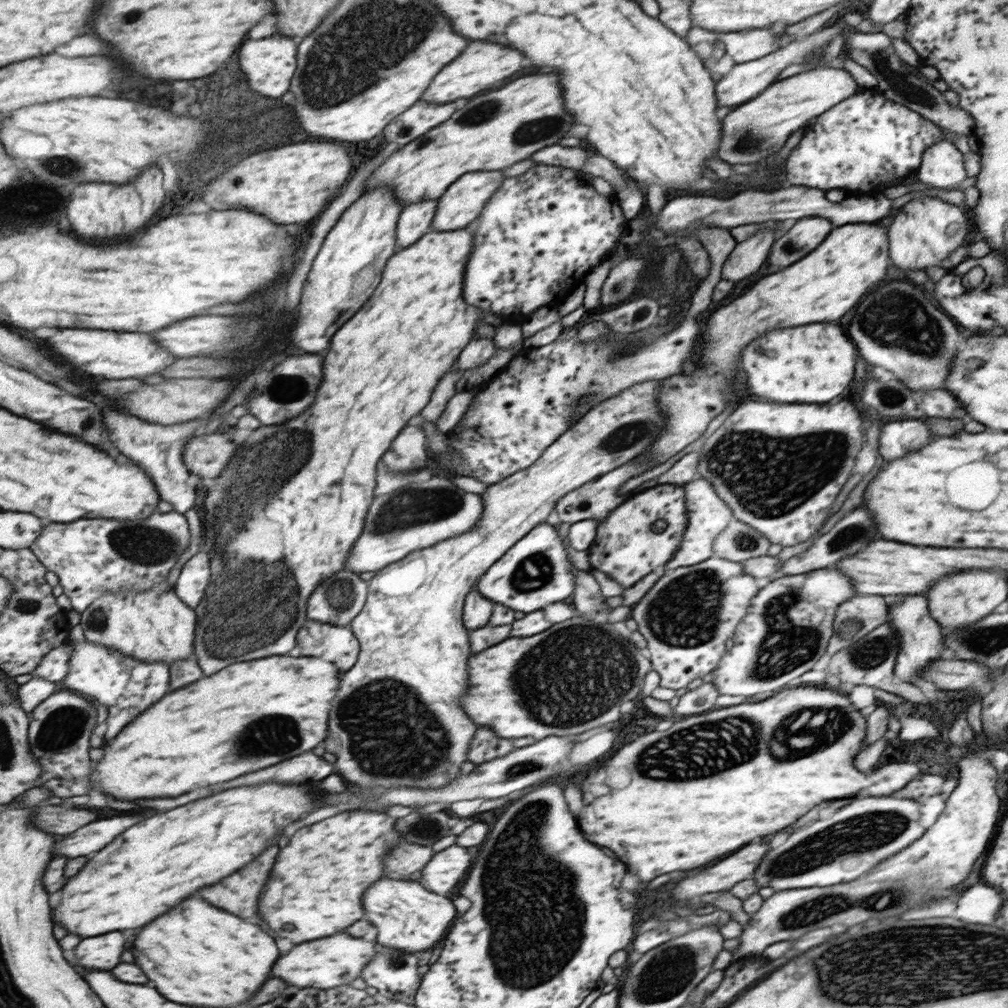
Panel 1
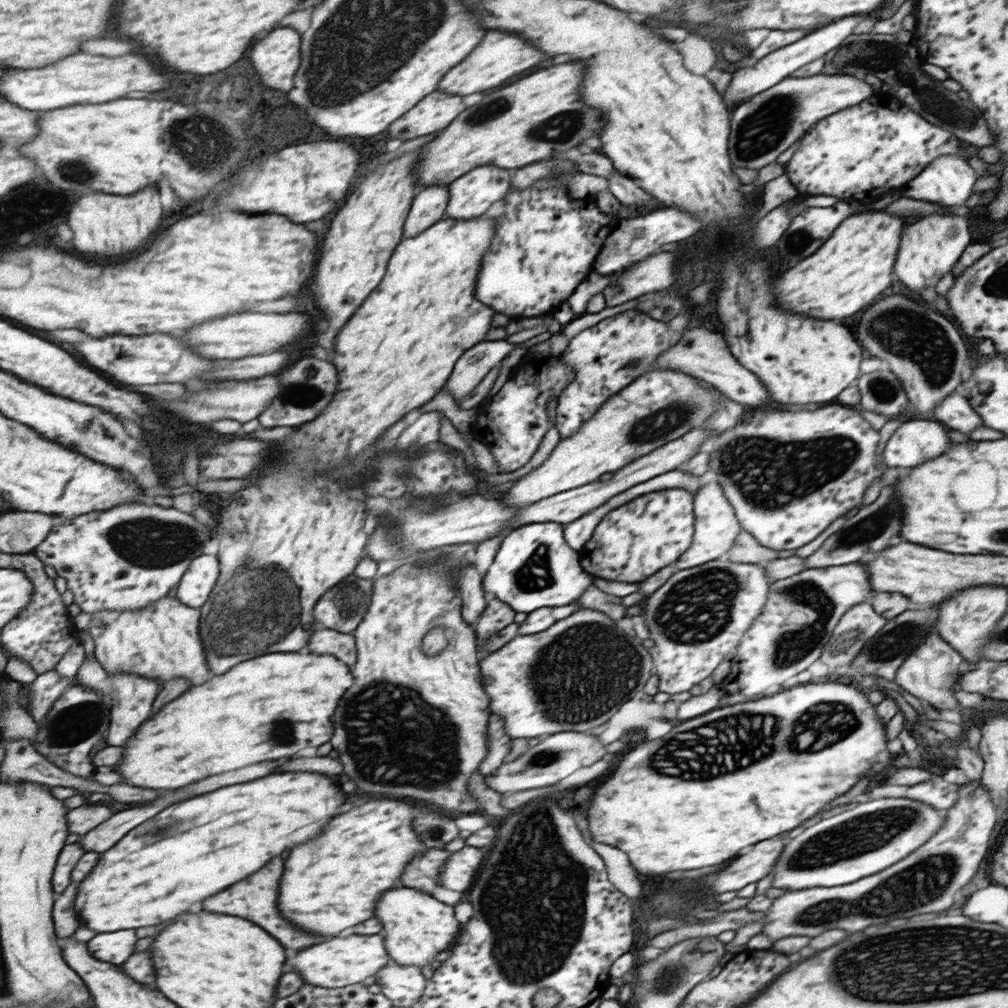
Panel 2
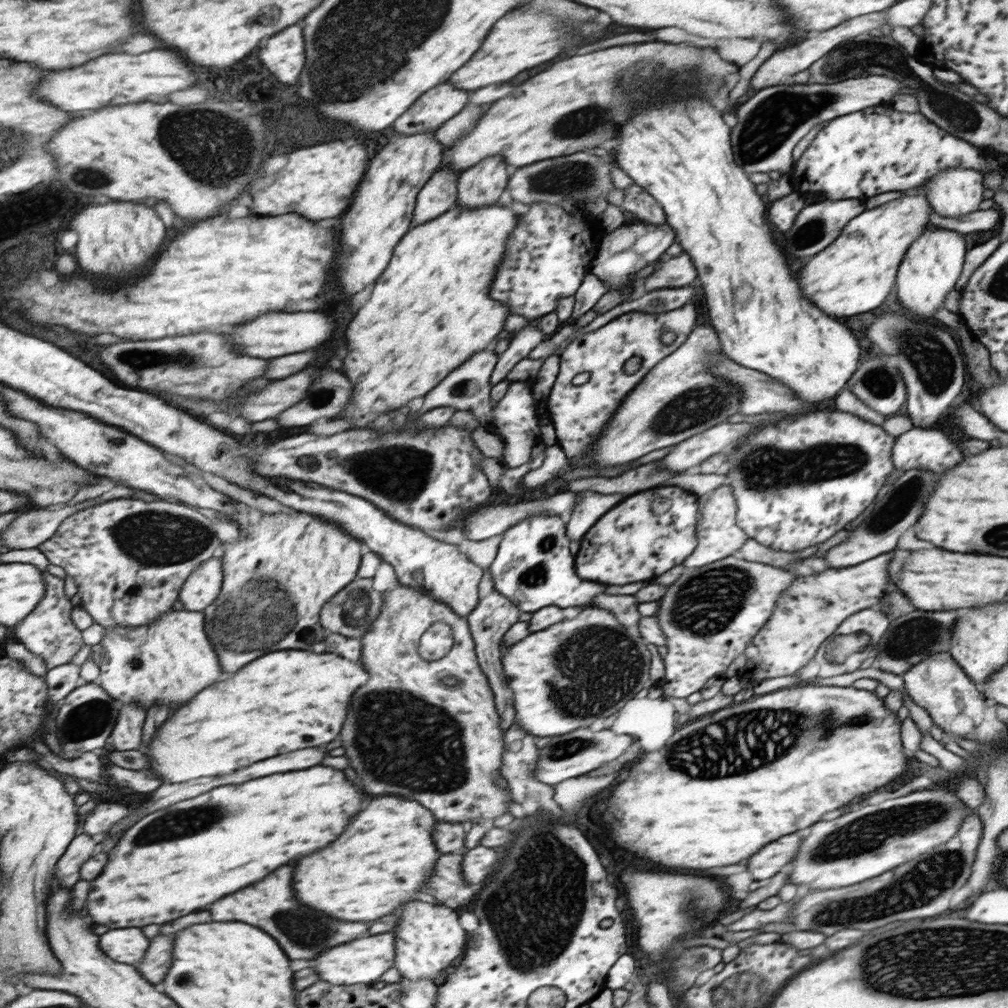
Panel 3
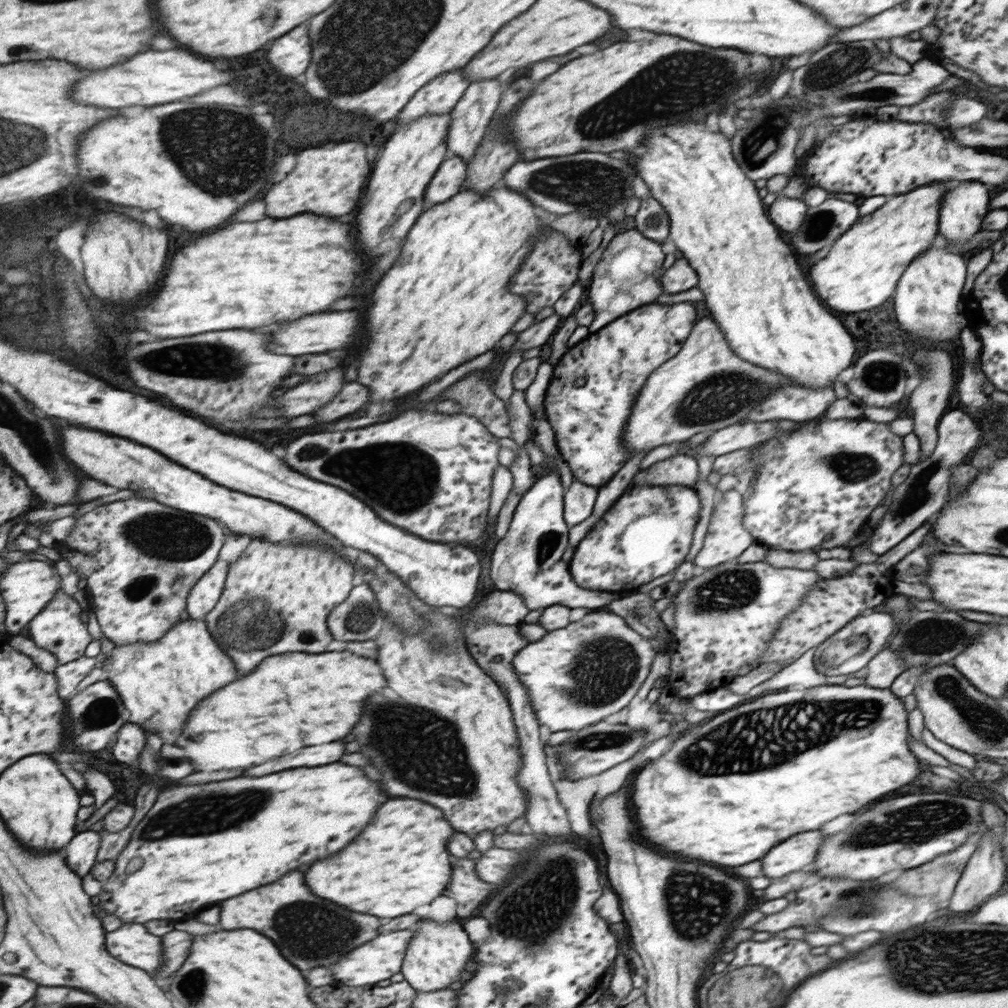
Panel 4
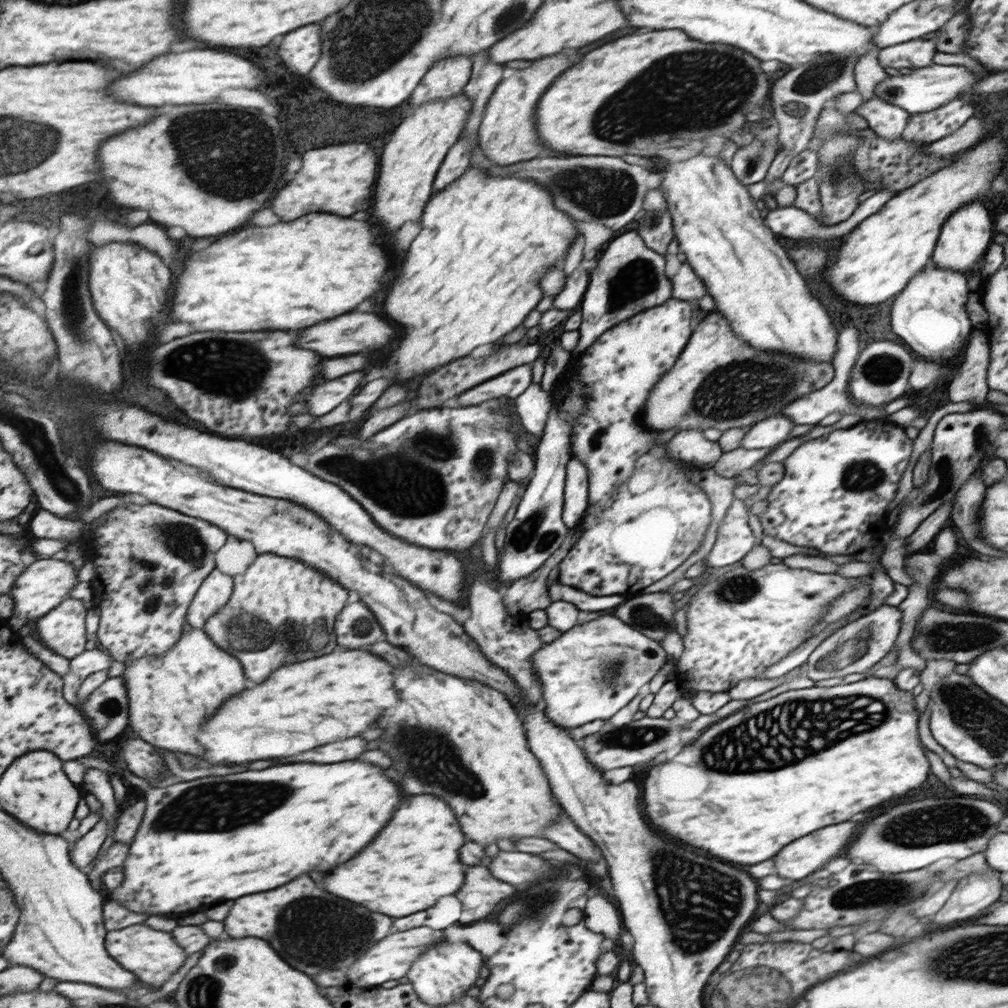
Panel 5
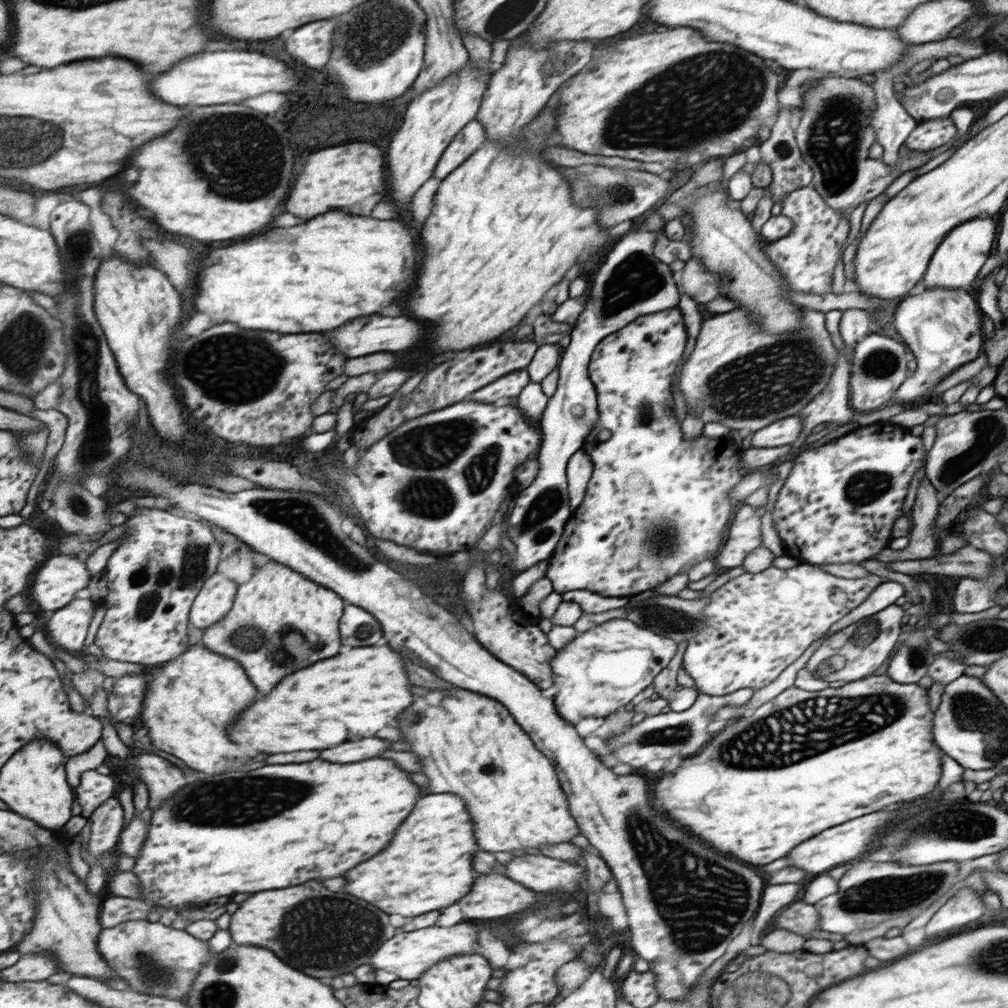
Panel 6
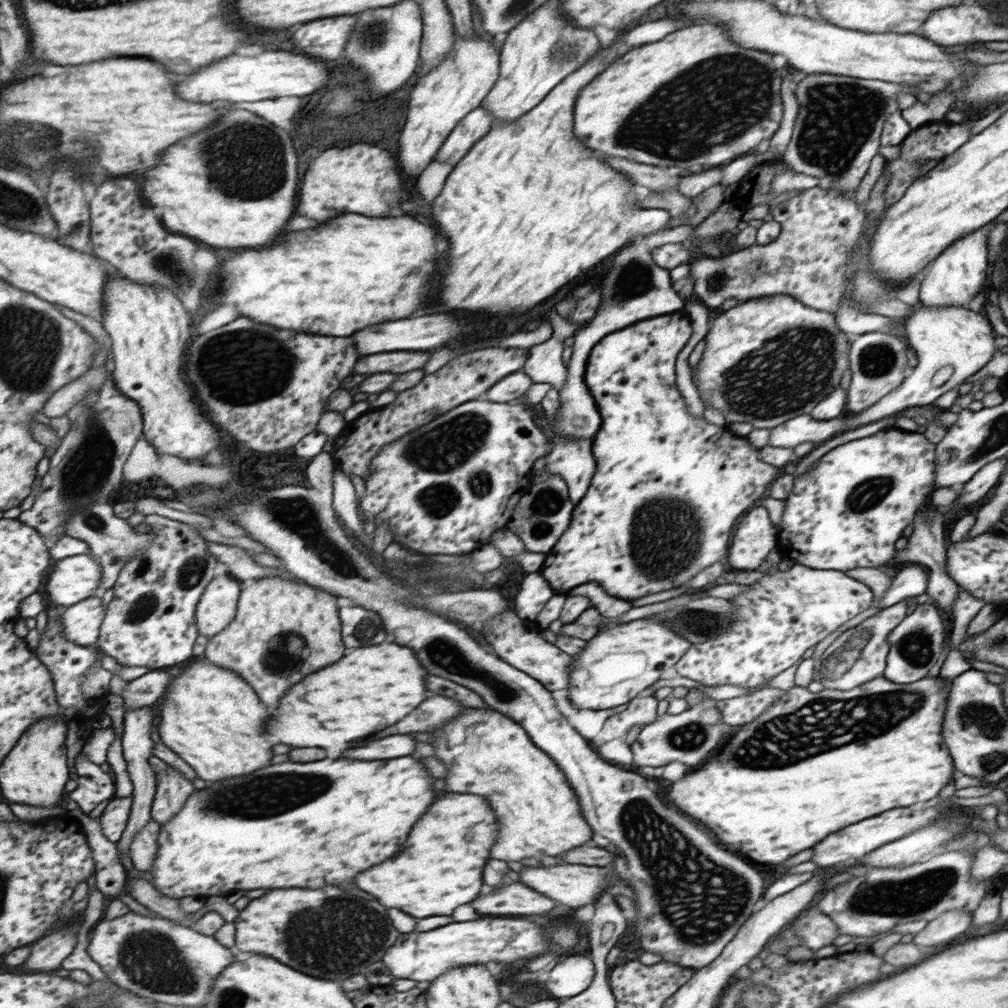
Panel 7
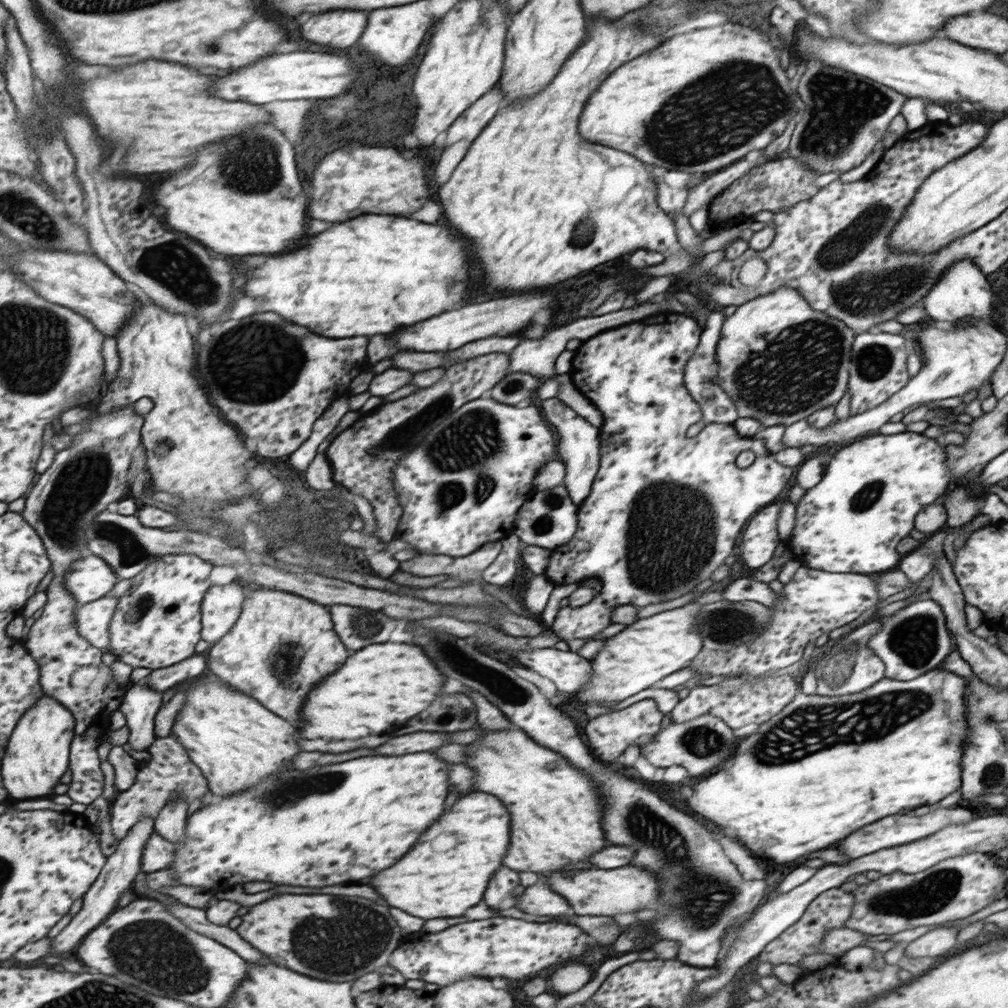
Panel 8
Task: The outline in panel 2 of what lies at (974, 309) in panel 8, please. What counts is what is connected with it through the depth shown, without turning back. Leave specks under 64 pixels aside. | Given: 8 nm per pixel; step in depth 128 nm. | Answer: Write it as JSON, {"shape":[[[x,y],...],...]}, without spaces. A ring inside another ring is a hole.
{"shape":[[[945,154],[933,160],[899,192],[901,197],[935,202],[947,209],[967,200],[973,182],[975,174],[965,160],[957,154]]]}

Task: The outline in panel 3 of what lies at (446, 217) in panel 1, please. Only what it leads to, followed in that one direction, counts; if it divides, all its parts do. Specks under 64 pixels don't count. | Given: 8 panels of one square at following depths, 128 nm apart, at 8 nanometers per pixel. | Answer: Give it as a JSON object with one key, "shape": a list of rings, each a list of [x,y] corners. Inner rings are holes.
{"shape":[[[492,156],[484,158],[483,161],[477,162],[476,165],[469,166],[468,169],[462,170],[457,179],[456,206],[465,206],[467,210],[473,208],[483,208],[483,206],[493,205],[499,198],[499,194],[507,188],[510,169],[505,158],[501,156]]]}

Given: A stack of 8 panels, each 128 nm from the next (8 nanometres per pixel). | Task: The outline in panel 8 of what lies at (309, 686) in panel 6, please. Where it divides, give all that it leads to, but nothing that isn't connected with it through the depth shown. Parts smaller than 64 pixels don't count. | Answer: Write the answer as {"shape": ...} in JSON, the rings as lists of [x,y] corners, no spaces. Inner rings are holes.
{"shape":[[[383,642],[381,646],[369,644],[349,654],[349,662],[345,662],[345,666],[337,670],[337,674],[331,674],[329,678],[325,678],[325,682],[321,682],[321,686],[317,686],[317,690],[313,690],[313,694],[309,696],[309,706],[305,706],[305,714],[301,714],[303,720],[299,722],[301,738],[323,738],[327,742],[355,740],[367,734],[379,734],[391,726],[401,726],[435,700],[439,686],[441,674],[417,646],[393,642]]]}

